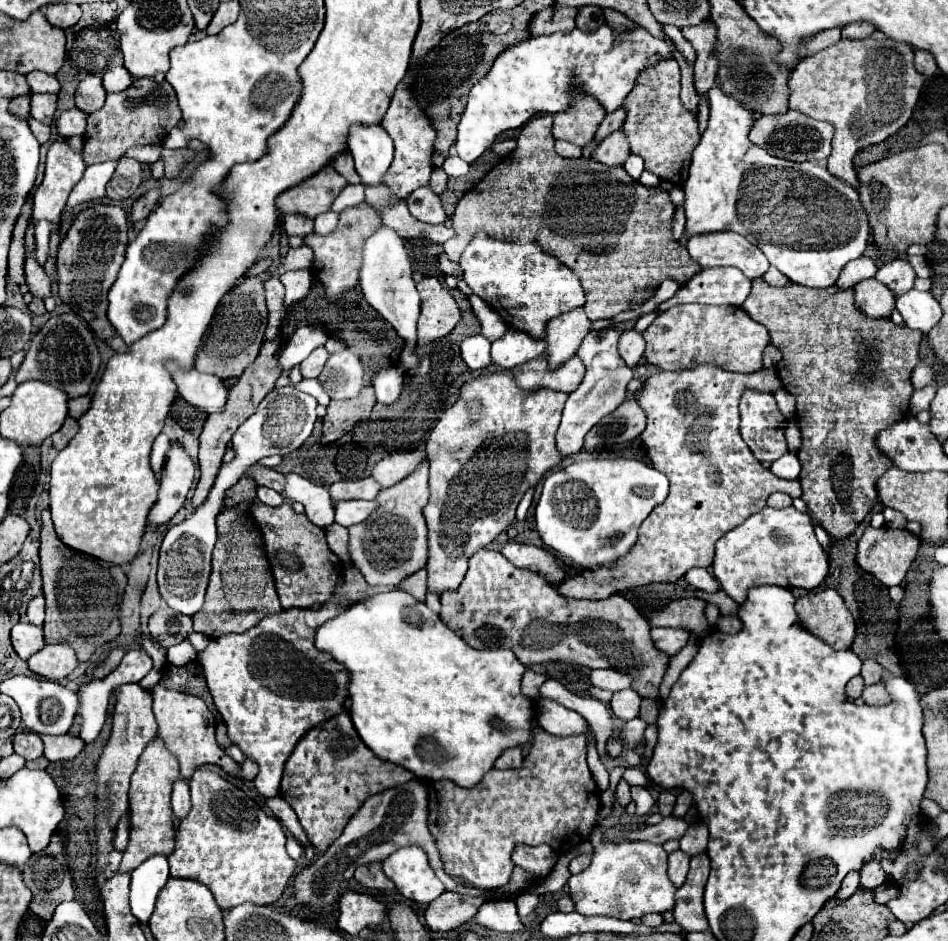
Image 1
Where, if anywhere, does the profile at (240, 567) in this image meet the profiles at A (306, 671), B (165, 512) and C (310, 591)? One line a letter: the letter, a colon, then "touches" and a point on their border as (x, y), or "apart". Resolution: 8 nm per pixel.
A: touches (246, 629)
B: apart
C: touches (265, 555)

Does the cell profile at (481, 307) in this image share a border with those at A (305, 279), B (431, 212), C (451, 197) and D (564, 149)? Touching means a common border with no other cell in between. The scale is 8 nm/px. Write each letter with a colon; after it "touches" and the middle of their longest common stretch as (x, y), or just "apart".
A: apart
B: apart
C: apart
D: apart

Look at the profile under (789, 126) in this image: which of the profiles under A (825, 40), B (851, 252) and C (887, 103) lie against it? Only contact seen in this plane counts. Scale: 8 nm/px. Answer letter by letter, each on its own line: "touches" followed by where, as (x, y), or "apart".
A: apart
B: touches (776, 155)
C: touches (818, 120)

